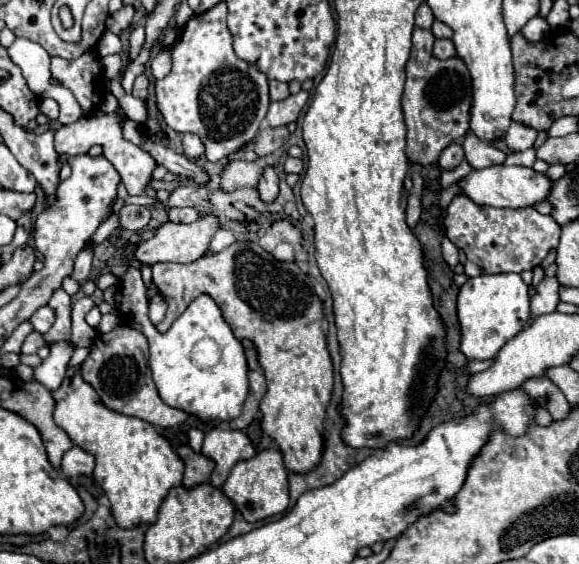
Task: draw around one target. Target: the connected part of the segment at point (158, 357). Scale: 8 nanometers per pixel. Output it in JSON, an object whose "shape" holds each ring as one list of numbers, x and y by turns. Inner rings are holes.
{"shape":[[127,267,119,285,121,285,119,313,129,327,141,331,149,341,149,353,151,353,149,367,151,367,159,397,167,405,193,413,203,421,231,421,233,417,237,417,237,413,241,413,241,405,249,389,249,379,247,379,249,367,247,367,243,345,233,335,233,329,229,327,229,323,223,319,217,303,209,295,199,295,185,309,185,313,173,321,169,331,159,333,149,319,149,311,145,303,147,287,141,279,141,271,137,267],[203,337,211,337,221,347,221,359,213,367,197,367,191,359,193,345]]}

